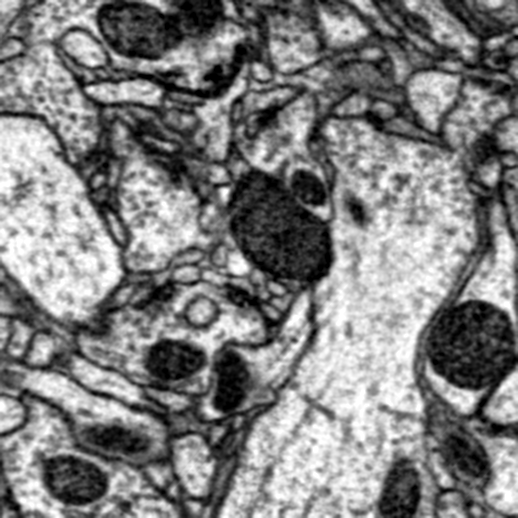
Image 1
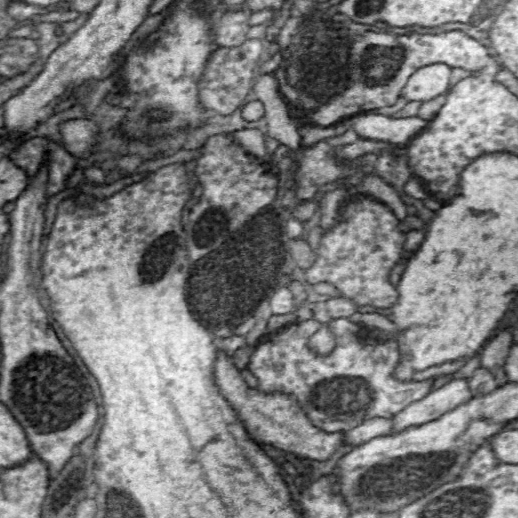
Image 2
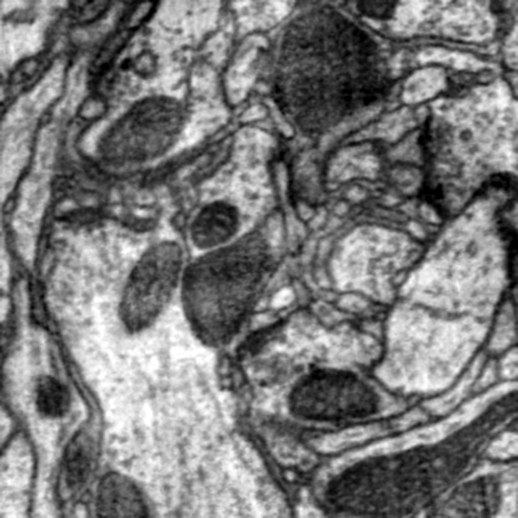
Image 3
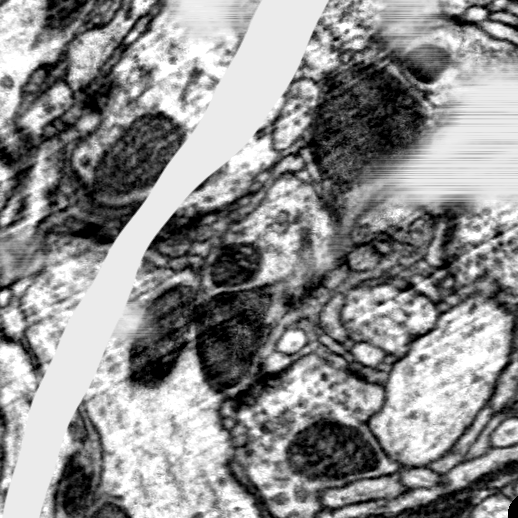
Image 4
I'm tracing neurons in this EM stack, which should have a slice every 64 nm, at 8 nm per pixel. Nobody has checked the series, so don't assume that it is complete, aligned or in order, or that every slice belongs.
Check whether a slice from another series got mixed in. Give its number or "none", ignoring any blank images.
none

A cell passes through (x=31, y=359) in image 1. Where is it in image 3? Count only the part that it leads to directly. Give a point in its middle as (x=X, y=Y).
(x=489, y=376)

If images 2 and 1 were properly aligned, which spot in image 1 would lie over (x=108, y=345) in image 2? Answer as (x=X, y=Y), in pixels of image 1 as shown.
(x=412, y=301)

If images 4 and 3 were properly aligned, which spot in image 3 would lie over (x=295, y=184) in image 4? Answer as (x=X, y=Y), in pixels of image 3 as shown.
(x=262, y=136)

